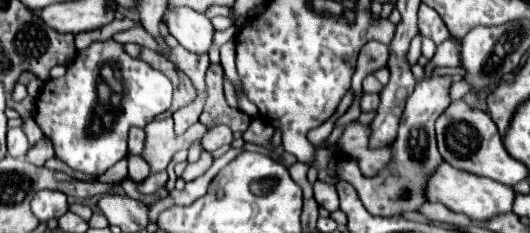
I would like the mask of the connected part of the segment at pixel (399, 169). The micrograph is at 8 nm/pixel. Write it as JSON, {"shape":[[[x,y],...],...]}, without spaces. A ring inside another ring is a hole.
{"shape":[[[428,77],[420,81],[414,89],[414,93],[406,101],[406,109],[400,119],[400,129],[398,135],[392,143],[392,163],[388,169],[378,175],[378,177],[364,177],[352,159],[338,159],[334,157],[330,161],[330,169],[336,171],[336,175],[348,183],[354,185],[358,191],[360,201],[368,211],[374,215],[398,215],[404,211],[416,211],[424,203],[424,181],[426,175],[432,173],[434,167],[442,161],[438,147],[436,147],[436,135],[434,135],[434,123],[438,115],[444,113],[444,109],[450,105],[450,87],[452,87],[452,77]],[[392,189],[392,191],[390,191]],[[386,195],[386,197],[382,197]]]}

